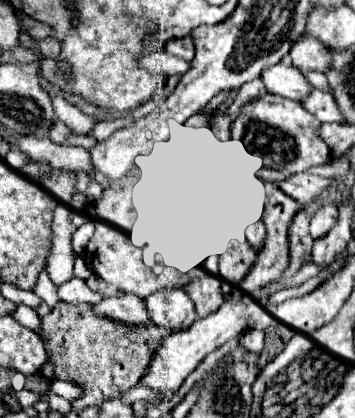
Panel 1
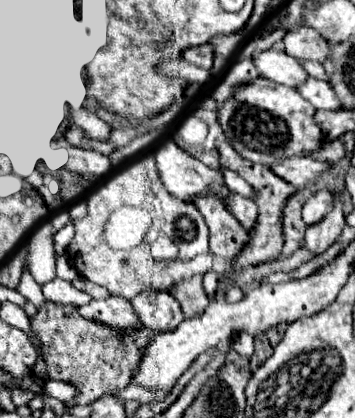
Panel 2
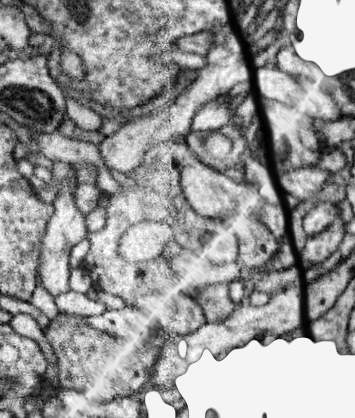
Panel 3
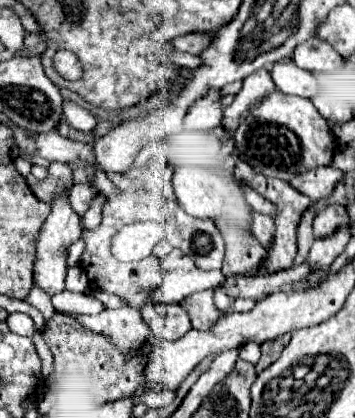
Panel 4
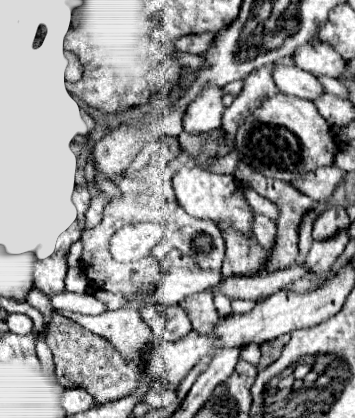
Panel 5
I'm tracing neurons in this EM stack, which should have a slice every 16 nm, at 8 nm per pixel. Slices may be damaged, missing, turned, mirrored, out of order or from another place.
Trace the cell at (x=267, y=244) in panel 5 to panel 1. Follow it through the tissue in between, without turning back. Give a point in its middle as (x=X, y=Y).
(x=254, y=230)

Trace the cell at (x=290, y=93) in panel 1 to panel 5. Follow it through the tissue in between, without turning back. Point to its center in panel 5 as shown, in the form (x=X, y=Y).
(x=293, y=81)

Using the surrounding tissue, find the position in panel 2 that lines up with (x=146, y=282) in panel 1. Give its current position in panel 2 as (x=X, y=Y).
(x=130, y=283)

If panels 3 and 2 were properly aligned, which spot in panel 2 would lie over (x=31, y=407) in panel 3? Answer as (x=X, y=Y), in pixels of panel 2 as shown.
(x=21, y=401)

